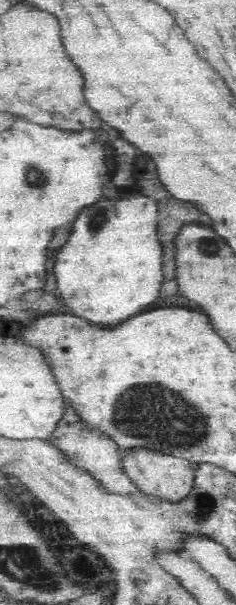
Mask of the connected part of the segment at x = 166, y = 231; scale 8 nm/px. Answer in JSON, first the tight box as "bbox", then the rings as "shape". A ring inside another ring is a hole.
{"bbox":[135,158,205,280],"shape":[[[147,158],[147,164],[139,164],[137,168],[143,170],[145,180],[141,182],[139,176],[135,172],[136,182],[143,187],[143,192],[156,201],[157,205],[157,236],[159,236],[160,249],[163,250],[163,276],[165,280],[173,280],[173,248],[174,238],[177,236],[178,230],[185,226],[185,222],[205,222],[205,214],[197,214],[197,210],[193,210],[193,204],[185,204],[185,202],[169,202],[175,200],[169,198],[169,194],[165,194],[165,188],[161,186],[161,182],[157,182],[157,172],[153,162]]]}

